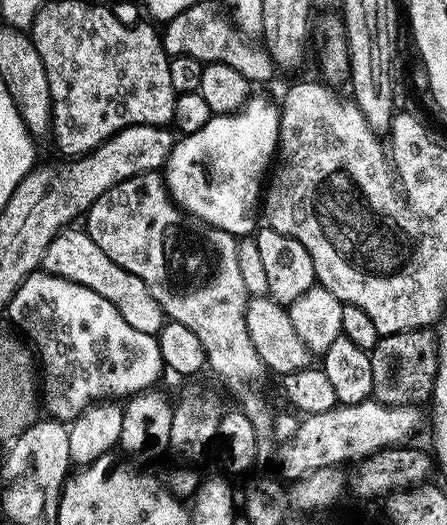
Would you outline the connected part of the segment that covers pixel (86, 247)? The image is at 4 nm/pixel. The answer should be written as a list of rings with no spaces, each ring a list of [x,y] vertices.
[[[72,226],[55,236],[53,242],[56,248],[68,248],[68,252],[64,252],[64,260],[72,260],[72,272],[68,272],[70,282],[86,286],[94,290],[94,294],[102,294],[102,298],[113,304],[118,314],[122,314],[122,318],[134,326],[134,330],[142,330],[142,334],[151,336],[159,333],[156,322],[166,322],[166,314],[158,314],[160,306],[154,306],[153,296],[146,294],[146,290],[140,290],[144,283],[138,282],[137,276],[130,278],[130,273],[122,270],[122,266],[110,262],[110,258],[106,258],[106,254],[102,254],[102,250],[98,250],[96,243],[89,238],[87,231],[80,229],[79,232],[76,226]]]

